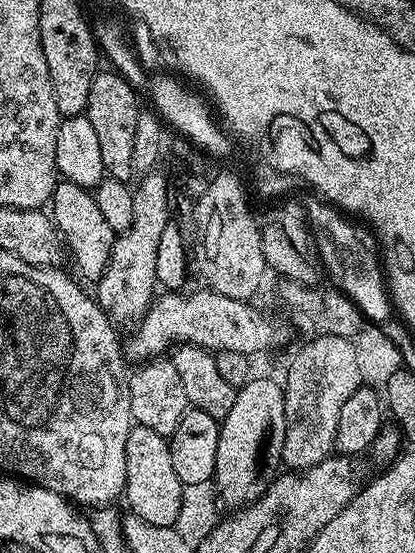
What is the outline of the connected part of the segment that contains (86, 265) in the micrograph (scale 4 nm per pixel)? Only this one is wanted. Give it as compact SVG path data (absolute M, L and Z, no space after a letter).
M59 180L57 187L54 188L54 195L48 202L48 209L69 256L70 253L74 256L75 267L90 280L90 283L97 283L108 267L116 234L112 227L108 227L100 207L96 207L93 192L71 181Z

